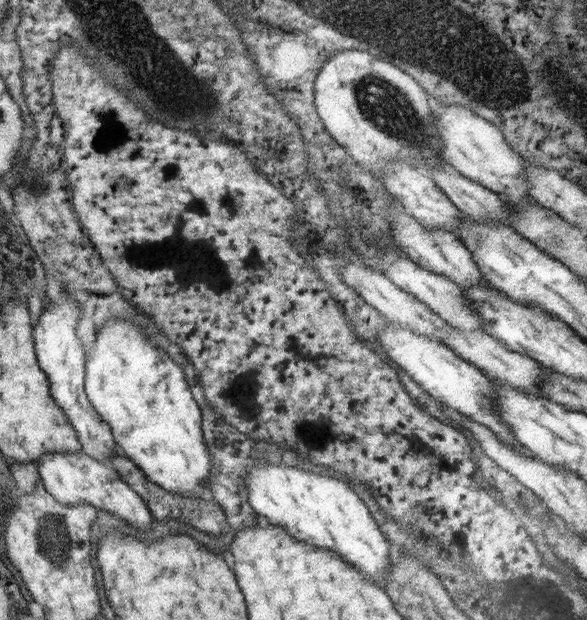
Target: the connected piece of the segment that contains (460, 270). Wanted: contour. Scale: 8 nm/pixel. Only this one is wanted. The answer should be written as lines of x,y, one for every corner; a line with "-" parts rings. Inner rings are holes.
399,202
390,205
388,217
390,218
390,226
394,229
392,233
394,242
400,244
400,248
409,255
410,259
417,261
422,267
430,269
432,272
445,275
462,288
481,285
481,287
494,289
489,282
482,278
482,271
478,269
473,254
466,250
464,243
456,237
456,234
442,229
427,229
423,223
419,223
418,218
410,215

